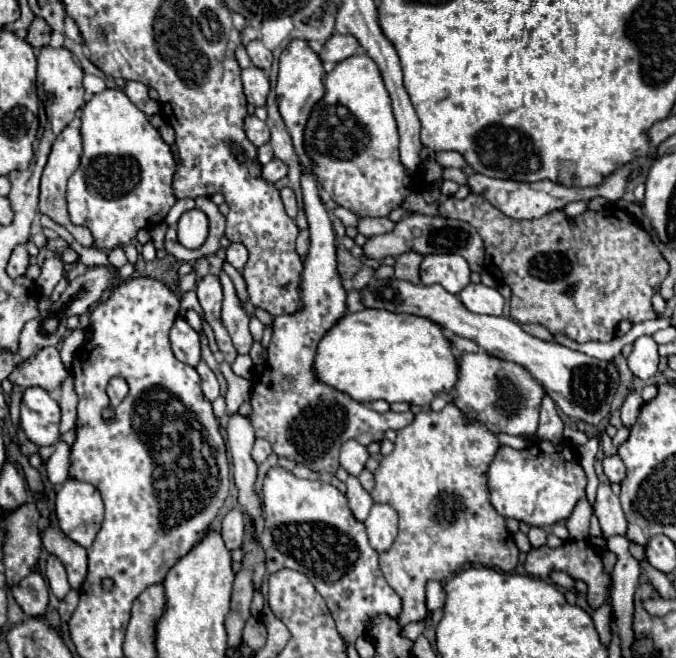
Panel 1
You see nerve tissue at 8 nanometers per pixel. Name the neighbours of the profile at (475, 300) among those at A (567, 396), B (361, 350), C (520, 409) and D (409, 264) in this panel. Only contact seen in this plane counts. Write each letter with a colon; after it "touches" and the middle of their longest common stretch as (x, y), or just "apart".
A: touches (475, 312)
B: apart
C: apart
D: apart

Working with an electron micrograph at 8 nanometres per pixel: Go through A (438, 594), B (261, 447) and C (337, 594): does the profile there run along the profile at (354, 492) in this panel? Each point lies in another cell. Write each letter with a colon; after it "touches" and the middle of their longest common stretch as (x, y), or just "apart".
A: apart
B: apart
C: touches (351, 509)

